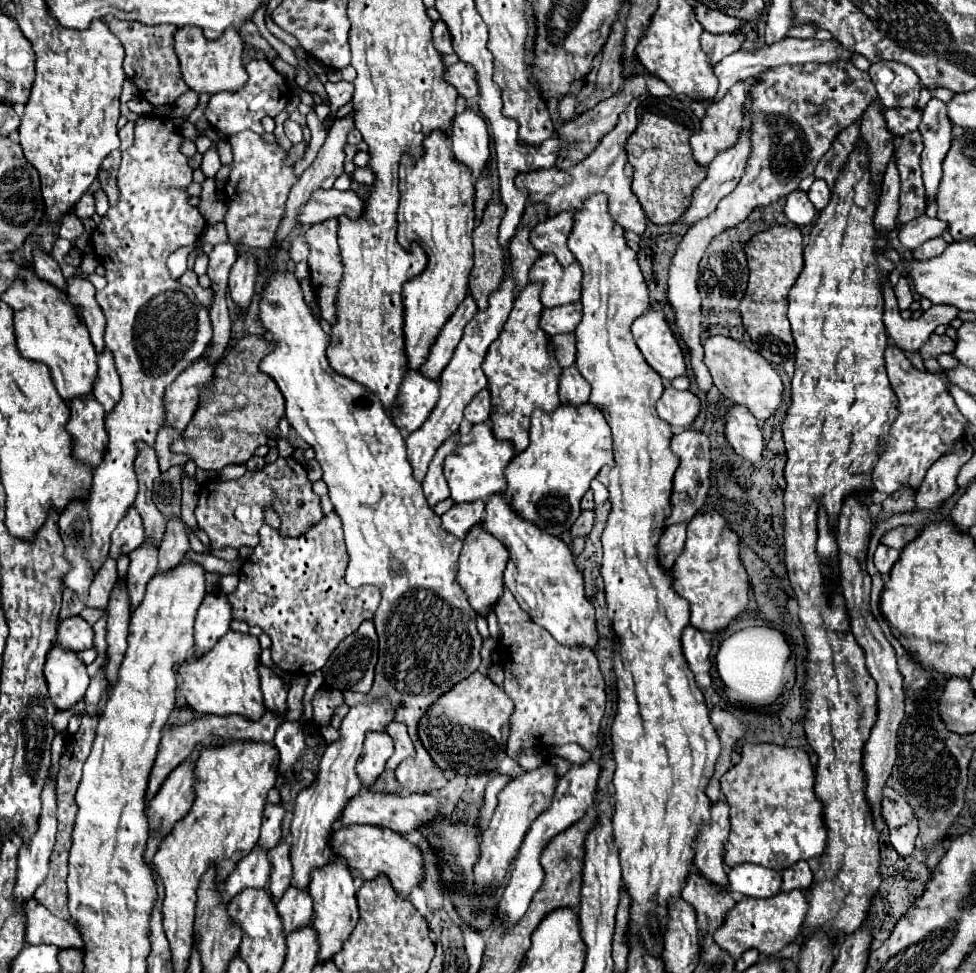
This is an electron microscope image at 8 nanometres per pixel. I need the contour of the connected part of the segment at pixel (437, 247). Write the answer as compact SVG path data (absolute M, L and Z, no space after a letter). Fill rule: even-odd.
M435 130L423 140L421 158L413 160L413 156L407 156L407 154L401 156L399 192L401 192L401 202L397 210L397 222L399 222L397 240L405 250L409 250L413 244L419 244L429 258L425 270L419 276L411 278L407 284L403 284L403 306L405 306L403 330L405 330L407 360L409 360L409 368L419 368L427 358L427 362L421 368L423 372L427 372L427 376L437 380L439 372L443 372L445 364L451 360L455 346L463 336L463 328L477 312L475 298L471 296L471 292L467 294L467 282L469 282L469 272L473 264L471 232L475 224L479 224L487 204L491 202L491 194L493 194L491 168L487 166L481 172L473 188L471 170L463 162L459 162L451 152L449 136L441 130ZM473 196L475 196L475 214L473 214Z

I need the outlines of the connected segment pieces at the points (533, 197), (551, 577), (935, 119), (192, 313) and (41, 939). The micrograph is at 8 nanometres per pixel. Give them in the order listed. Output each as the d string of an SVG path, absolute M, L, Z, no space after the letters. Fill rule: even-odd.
M631 102L629 108L619 116L617 126L609 134L605 134L601 138L601 142L597 144L597 148L589 156L585 156L577 166L571 166L567 170L559 170L559 168L543 170L541 168L541 170L535 170L535 172L523 172L515 180L517 188L529 192L527 200L531 204L545 204L549 214L559 214L561 210L581 208L581 200L585 200L587 194L591 196L595 192L605 192L609 196L609 214L611 214L611 218L617 224L621 224L623 230L635 232L637 236L643 236L643 232L647 228L647 216L645 216L643 208L639 206L635 194L631 192L631 180L623 172L625 162L627 162L625 142L637 128L635 108L637 108L637 102Z
M495 494L487 500L483 528L493 534L509 550L509 562L505 568L505 586L513 592L519 606L535 620L539 626L547 628L551 636L563 646L579 646L595 650L599 646L599 630L595 622L595 608L583 592L583 576L575 566L569 546L533 528L521 520L503 500Z
M931 98L923 110L923 120L919 132L923 136L925 150L921 154L923 182L927 190L927 200L937 196L937 186L941 180L941 162L951 146L951 120L947 116L947 104Z
M139 116L135 120L135 144L123 152L117 182L121 190L121 198L115 210L109 210L103 216L103 222L95 230L93 250L107 268L107 288L97 292L97 304L101 306L107 326L105 326L105 348L111 350L115 358L117 372L121 376L121 400L115 406L115 412L107 416L107 432L109 432L109 448L101 466L93 472L93 486L89 494L89 516L91 516L91 548L87 558L91 560L93 570L99 570L109 554L109 536L115 530L115 524L123 518L123 512L135 502L137 496L137 478L133 472L135 458L139 454L137 442L145 442L147 446L155 446L155 436L165 422L165 388L177 378L177 374L187 368L193 360L197 360L207 344L213 338L213 326L209 312L197 302L193 290L179 288L177 280L171 278L167 268L167 258L183 248L193 246L207 222L201 212L189 204L191 194L187 186L193 182L193 168L187 162L187 156L181 152L183 136L177 130L175 122L159 116Z
M27 906L27 944L55 944L61 948L81 948L81 932L67 920L53 916L45 906Z

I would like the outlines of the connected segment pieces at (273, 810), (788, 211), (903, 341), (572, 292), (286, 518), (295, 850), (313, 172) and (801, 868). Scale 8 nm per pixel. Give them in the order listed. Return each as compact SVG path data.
M267 804L261 826L261 838L259 838L259 844L267 844L267 850L281 840L281 824L285 814L287 810L283 808L283 804Z
M795 190L787 196L787 204L785 204L785 216L795 224L795 226L807 226L815 220L817 210L815 206L809 202L807 194L801 190Z
M889 278L883 280L885 282L885 328L891 336L891 342L909 354L919 354L919 348L927 342L929 334L939 326L939 324L949 324L951 320L957 318L959 308L949 306L949 304L935 304L931 306L927 312L923 312L923 316L919 320L903 320L901 314L897 312L897 296L889 284Z
M543 254L529 270L529 282L541 282L541 302L547 308L577 302L581 298L583 270L579 262L567 268L557 262L553 254Z
M279 456L273 464L265 464L263 470L245 472L237 480L207 482L199 490L199 502L197 502L197 508L195 508L195 516L197 516L199 528L203 528L205 534L209 536L211 548L225 548L225 546L241 548L241 546L257 546L259 528L265 524L265 510L267 508L273 508L279 514L281 526L277 530L279 530L281 536L289 536L289 538L297 538L297 536L305 534L309 528L319 524L319 520L323 518L323 512L321 512L321 506L319 506L319 496L311 490L311 480L307 478L307 470L295 458L281 458Z
M377 700L371 706L353 706L349 714L343 718L341 724L341 738L327 746L321 762L319 762L319 774L311 788L301 790L297 796L297 804L293 810L293 822L291 822L291 862L293 862L293 880L291 884L297 888L307 888L309 884L309 872L313 868L323 866L331 856L333 850L329 846L329 838L335 832L335 826L339 824L343 816L343 808L347 802L361 792L363 784L357 778L355 764L361 756L363 738L369 730L385 730L385 724L393 720L391 704L387 700Z
M353 112L347 114L347 116L343 116L343 118L335 118L333 126L329 128L329 134L327 134L325 144L323 144L321 150L317 152L317 158L315 158L313 164L303 172L303 176L299 178L299 182L291 188L291 194L289 194L289 198L287 198L287 206L285 206L285 216L283 216L283 220L281 220L281 224L279 224L277 240L275 240L273 248L271 248L271 254L273 254L273 256L279 252L281 242L291 234L291 230L293 230L295 226L299 226L299 220L297 220L297 218L299 218L299 212L301 212L301 208L309 202L311 194L313 194L315 190L333 188L333 182L345 172L345 170L343 170L343 164L345 164L345 144L347 144L347 134L349 134L353 128L355 128Z
M797 862L797 864L789 866L789 868L785 868L781 876L783 876L783 886L781 888L785 892L795 890L795 888L805 890L813 882L813 872L811 872L811 868L809 868L807 862Z

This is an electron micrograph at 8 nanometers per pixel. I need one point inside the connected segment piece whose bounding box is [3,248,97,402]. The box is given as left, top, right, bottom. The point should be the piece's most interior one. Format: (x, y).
(47, 328)

